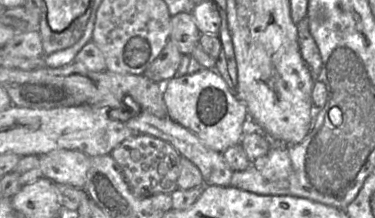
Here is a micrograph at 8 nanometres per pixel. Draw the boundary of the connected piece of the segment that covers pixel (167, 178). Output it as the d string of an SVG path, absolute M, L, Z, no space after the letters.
M134 133L115 147L110 155L121 168L130 190L138 197L158 193L171 194L178 188L181 157L169 143L161 139Z

